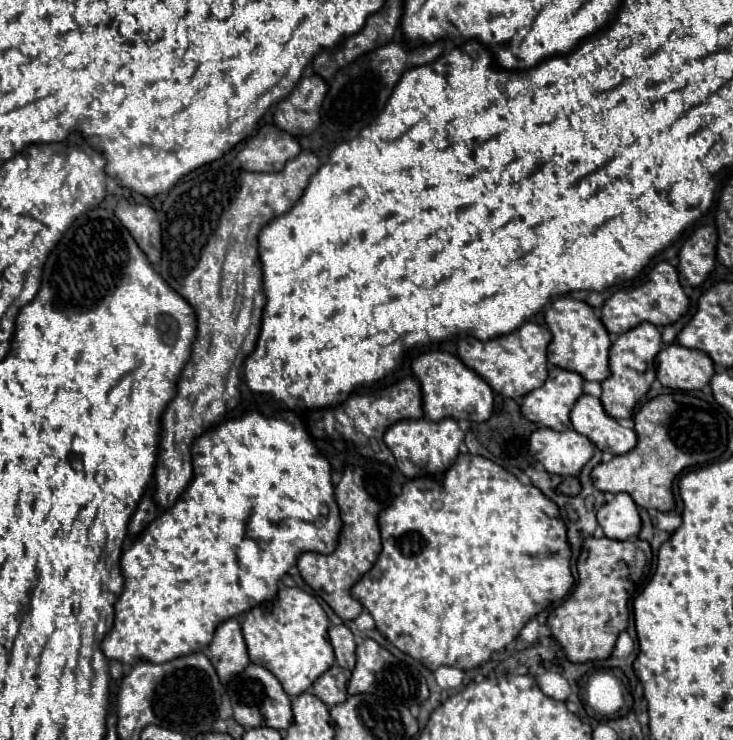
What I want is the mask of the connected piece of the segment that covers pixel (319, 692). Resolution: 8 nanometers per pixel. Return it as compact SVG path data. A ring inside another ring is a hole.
M326 671L316 679L316 683L312 685L312 693L322 699L328 707L342 703L348 697L346 689L338 685L338 679L332 675L332 671Z

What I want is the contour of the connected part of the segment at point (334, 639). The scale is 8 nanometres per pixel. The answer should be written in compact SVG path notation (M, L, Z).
M334 625L328 629L328 637L330 643L334 647L334 655L336 655L336 663L344 669L352 669L356 663L356 643L354 643L354 635L346 625Z

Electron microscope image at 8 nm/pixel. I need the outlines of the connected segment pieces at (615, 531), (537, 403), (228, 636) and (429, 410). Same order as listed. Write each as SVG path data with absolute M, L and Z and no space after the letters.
M618 493L610 503L604 503L596 519L608 539L624 541L640 531L640 515L628 493Z
M550 367L542 387L530 391L522 399L522 415L542 427L554 431L570 429L570 411L582 395L582 377L578 373Z
M236 617L226 619L224 623L218 625L214 639L208 645L208 655L222 683L226 683L230 675L238 675L238 671L242 671L242 667L250 663L242 629L240 629L240 621Z
M428 351L412 359L412 373L418 377L422 387L422 407L428 419L438 421L444 417L486 421L492 415L494 395L490 385L474 371L470 371L458 357L446 351Z

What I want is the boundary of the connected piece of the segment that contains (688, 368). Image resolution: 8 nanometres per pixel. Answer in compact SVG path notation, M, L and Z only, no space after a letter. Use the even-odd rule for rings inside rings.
M678 343L666 345L656 355L656 379L670 389L702 389L714 375L712 359L696 349L686 349Z

